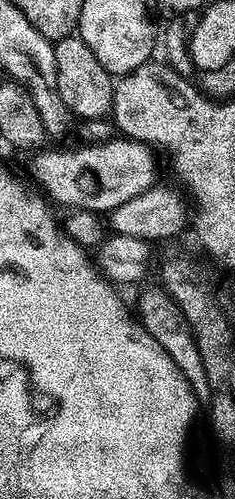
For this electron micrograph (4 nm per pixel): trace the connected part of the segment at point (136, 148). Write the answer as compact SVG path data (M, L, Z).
M114 138L103 143L84 143L79 147L83 148L55 148L52 152L39 150L32 155L35 157L31 160L31 176L43 187L42 195L56 205L64 204L67 210L110 214L122 203L137 198L156 183L155 158L148 145L126 138Z

